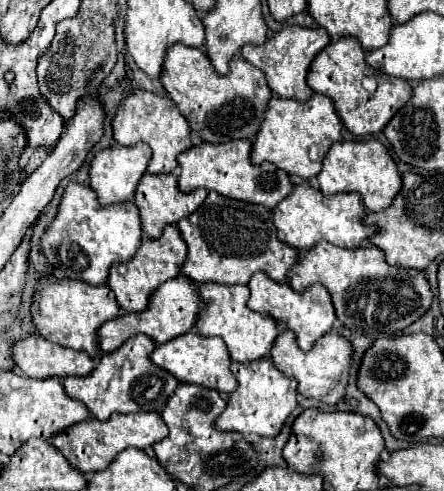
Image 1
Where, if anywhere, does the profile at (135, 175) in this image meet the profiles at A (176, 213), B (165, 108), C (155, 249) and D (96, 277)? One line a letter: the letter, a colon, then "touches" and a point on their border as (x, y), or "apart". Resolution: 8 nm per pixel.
A: touches (137, 187)
B: touches (136, 144)
C: apart
D: touches (106, 205)

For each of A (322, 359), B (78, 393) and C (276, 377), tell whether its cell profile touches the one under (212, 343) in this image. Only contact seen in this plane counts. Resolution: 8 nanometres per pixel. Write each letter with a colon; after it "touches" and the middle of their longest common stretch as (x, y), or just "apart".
A: apart
B: touches (161, 366)
C: touches (236, 380)

